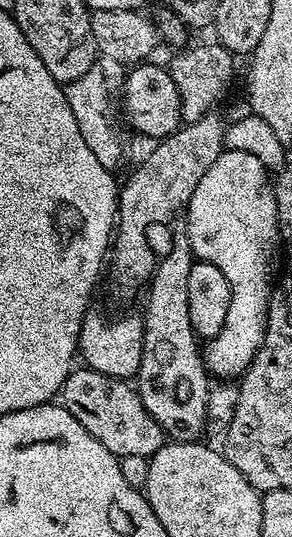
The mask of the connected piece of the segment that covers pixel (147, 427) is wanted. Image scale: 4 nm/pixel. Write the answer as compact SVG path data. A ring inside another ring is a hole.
M77 367L63 383L59 401L118 459L127 455L150 458L155 451L159 451L159 447L167 443L163 427L159 427L151 411L143 407L143 399L139 399L136 388L128 380L114 379L88 367Z

